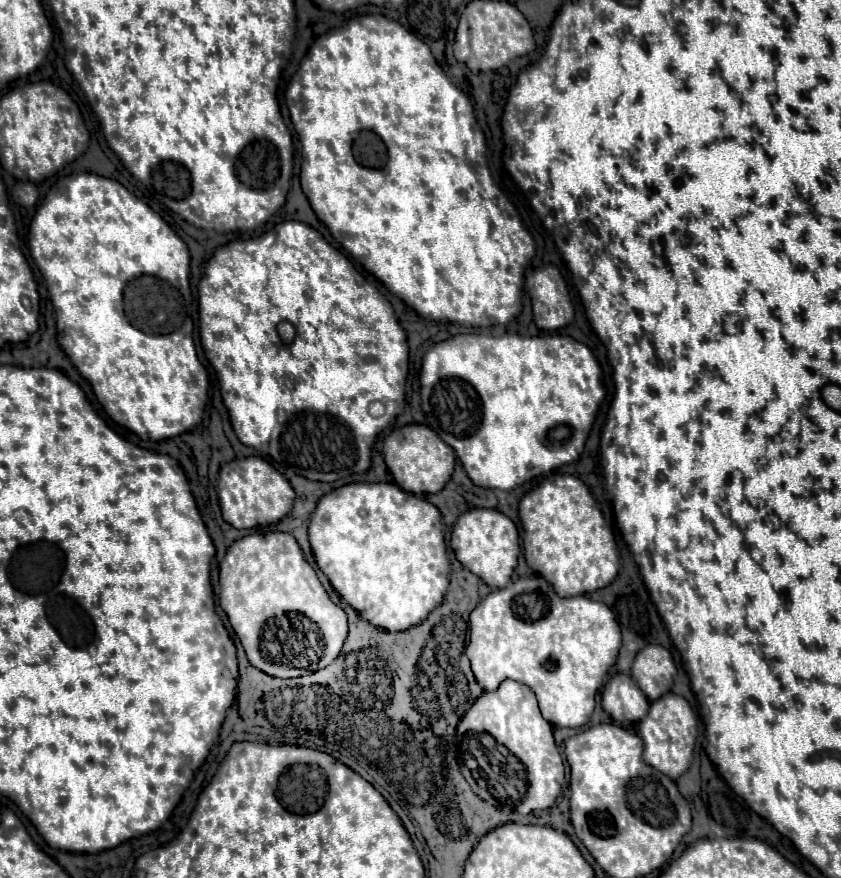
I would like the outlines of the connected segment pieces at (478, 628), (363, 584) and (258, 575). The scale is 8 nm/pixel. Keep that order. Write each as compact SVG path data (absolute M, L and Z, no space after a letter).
M532 576L532 578L518 578L516 582L508 584L506 588L502 590L494 590L490 592L470 614L470 642L466 646L466 654L472 662L472 672L476 676L476 682L484 688L484 690L496 690L506 678L510 680L516 680L516 682L522 682L526 684L534 694L536 694L536 700L538 700L538 706L540 706L540 712L542 716L556 728L576 728L576 726L584 726L590 718L590 714L594 712L594 698L596 698L596 692L600 690L600 686L604 684L604 676L608 674L610 666L614 666L616 658L618 658L618 652L620 652L620 646L622 646L622 638L620 638L620 626L614 618L614 614L610 612L610 608L602 602L594 602L590 600L588 596L572 596L572 598L560 598L554 588L542 578L542 576Z
M348 484L320 498L310 518L310 545L314 560L332 588L372 626L402 632L418 626L442 604L450 582L450 562L444 544L440 510L424 498L412 496L396 484Z
M250 534L236 540L220 562L220 608L240 638L246 656L258 670L276 678L298 678L326 668L336 660L348 636L346 612L336 606L320 584L316 572L306 562L298 542L290 534Z

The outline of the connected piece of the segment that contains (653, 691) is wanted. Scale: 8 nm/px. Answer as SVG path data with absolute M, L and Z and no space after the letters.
M648 644L644 650L640 650L632 664L632 680L636 680L650 702L670 692L674 674L676 666L670 652L656 644Z

